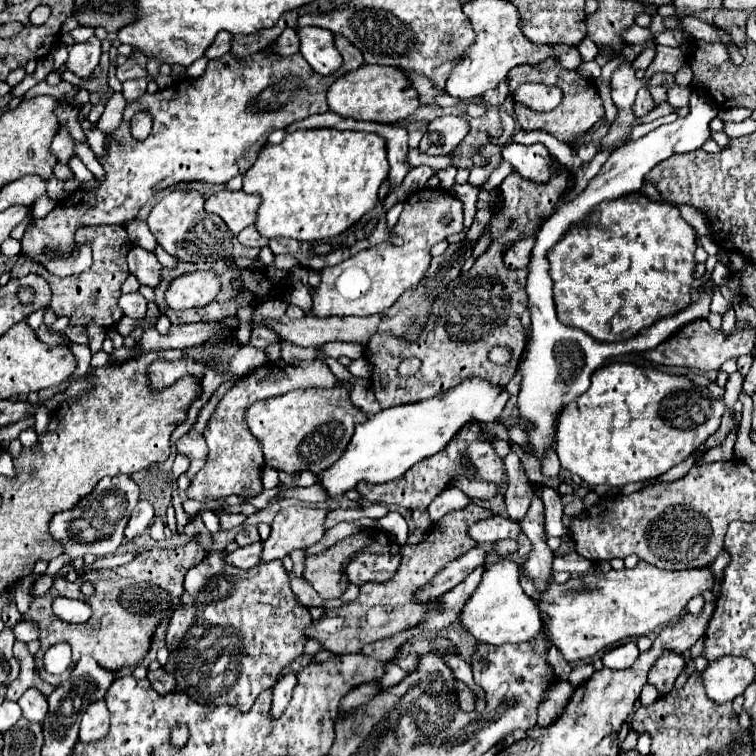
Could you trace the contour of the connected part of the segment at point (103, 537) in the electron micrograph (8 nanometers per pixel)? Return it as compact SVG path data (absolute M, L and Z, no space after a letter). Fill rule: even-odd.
M118 475L118 477L104 477L90 495L86 495L86 499L80 499L72 509L68 511L60 511L58 515L52 517L50 525L48 525L48 531L50 535L62 545L64 553L70 557L70 563L74 559L84 559L86 553L92 553L96 557L106 557L106 555L112 555L116 553L116 549L120 547L122 539L124 539L124 527L134 511L138 503L138 485L128 477L128 475Z

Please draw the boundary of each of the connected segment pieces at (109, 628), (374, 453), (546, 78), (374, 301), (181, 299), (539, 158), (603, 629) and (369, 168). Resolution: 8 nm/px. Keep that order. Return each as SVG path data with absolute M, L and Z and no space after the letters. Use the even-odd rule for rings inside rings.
M188 541L176 549L158 547L158 549L146 551L144 555L140 555L138 559L134 559L128 565L88 571L88 573L80 575L76 579L76 583L70 583L64 577L56 577L54 579L54 581L58 581L58 583L54 583L56 593L48 591L44 597L34 599L28 613L24 613L24 619L32 619L40 627L42 647L36 653L36 667L38 667L40 677L44 681L50 681L50 677L52 677L46 671L42 671L42 657L48 651L48 647L52 647L56 643L70 643L70 647L74 651L74 661L82 653L90 653L100 663L100 667L106 667L106 671L116 673L124 667L128 667L128 669L136 667L148 655L154 631L158 629L160 621L164 617L172 615L172 611L176 611L182 591L184 591L184 575L186 575L188 567L200 563L204 559L204 555L206 555L204 549L200 549L194 541ZM82 581L94 583L94 587L96 587L94 597L84 597L80 593ZM58 593L64 597L76 597L76 599L90 603L92 617L80 625L58 619L50 607L52 599Z
M472 377L462 381L448 393L418 403L384 409L372 415L366 423L356 425L356 431L342 457L326 471L318 473L318 485L330 499L338 499L344 497L350 489L356 489L356 485L362 481L372 485L394 481L402 477L414 463L442 451L462 425L470 421L496 421L506 401L508 393L504 387L496 387L488 381Z
M546 59L544 63L538 63L538 65L518 65L508 73L510 91L516 91L520 85L524 85L526 77L536 77L536 83L554 85L554 87L562 89L564 99L562 99L560 107L556 107L554 111L534 111L534 109L514 101L514 115L516 115L516 121L520 123L522 129L526 129L526 131L540 129L540 131L546 131L546 133L554 135L556 139L568 143L568 141L584 135L598 119L604 117L604 109L600 105L600 97L598 97L598 91L594 87L594 83L588 81L588 79L582 79L578 75L578 71L566 71L554 59Z
M420 189L412 193L404 201L404 211L392 229L392 235L402 237L402 245L396 247L392 243L380 243L366 251L360 251L358 255L352 255L348 261L342 261L340 265L328 267L322 271L322 283L314 291L314 315L374 315L390 309L398 297L418 285L422 277L426 275L430 267L430 249L444 241L446 237L462 231L462 201L452 197L448 191L442 189ZM444 213L452 213L452 225L440 227L440 217Z
M194 271L176 277L168 291L166 303L170 309L206 307L222 289L222 283L214 271Z
M510 143L502 147L502 157L526 179L530 181L544 181L550 177L550 153L542 143L536 145L518 145Z
M638 561L634 569L620 569L620 571L612 569L606 575L586 573L582 577L572 577L564 585L552 583L544 595L538 595L534 585L524 575L522 575L522 587L530 597L540 601L538 603L540 611L550 615L550 627L548 627L550 639L556 643L562 655L568 661L578 661L578 659L596 655L598 651L614 645L616 641L654 633L658 627L664 627L670 621L678 619L692 597L702 595L704 591L710 591L714 587L714 573L710 567L698 567L698 569L686 569L686 571L662 571L646 561Z
M310 129L310 131L296 131L292 135L286 135L284 141L278 145L266 143L260 152L258 159L250 167L250 171L244 175L244 193L258 193L262 197L262 203L258 207L258 217L256 217L256 227L258 231L272 239L272 237L292 237L298 241L318 241L324 237L334 237L346 231L350 225L354 225L360 217L364 217L370 209L378 205L378 189L382 183L388 179L388 159L386 159L386 139L374 133L364 133L364 131L338 131L338 129Z

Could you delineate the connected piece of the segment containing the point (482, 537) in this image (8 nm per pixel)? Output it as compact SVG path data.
M499 515L480 521L470 527L470 537L478 543L494 543L498 539L518 539L522 533L520 521Z

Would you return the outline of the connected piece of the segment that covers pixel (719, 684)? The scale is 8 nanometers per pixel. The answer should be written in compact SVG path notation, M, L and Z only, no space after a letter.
M726 655L726 659L718 659L718 663L708 663L700 675L706 695L716 703L726 703L742 695L748 683L752 683L754 665L748 659Z

